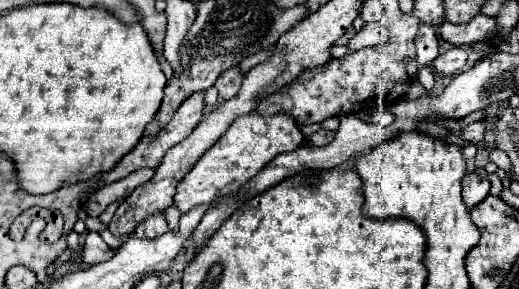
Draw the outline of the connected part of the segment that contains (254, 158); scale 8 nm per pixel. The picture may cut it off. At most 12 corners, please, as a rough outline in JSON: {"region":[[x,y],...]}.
{"region":[[286,112],[240,116],[182,178],[188,212],[238,190],[304,134]]}

